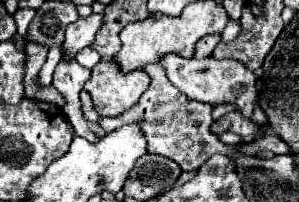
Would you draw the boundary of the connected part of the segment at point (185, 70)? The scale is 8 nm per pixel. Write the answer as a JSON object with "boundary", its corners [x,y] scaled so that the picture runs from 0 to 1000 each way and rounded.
{"boundary":[[[548,272],[535,322],[555,342],[562,401],[595,431],[615,470],[662,500],[696,500],[709,520],[736,510],[789,510],[816,569],[836,579],[843,530],[856,510],[856,371],[829,351],[789,292],[716,292],[709,272],[676,292],[609,292],[602,272]]]}

